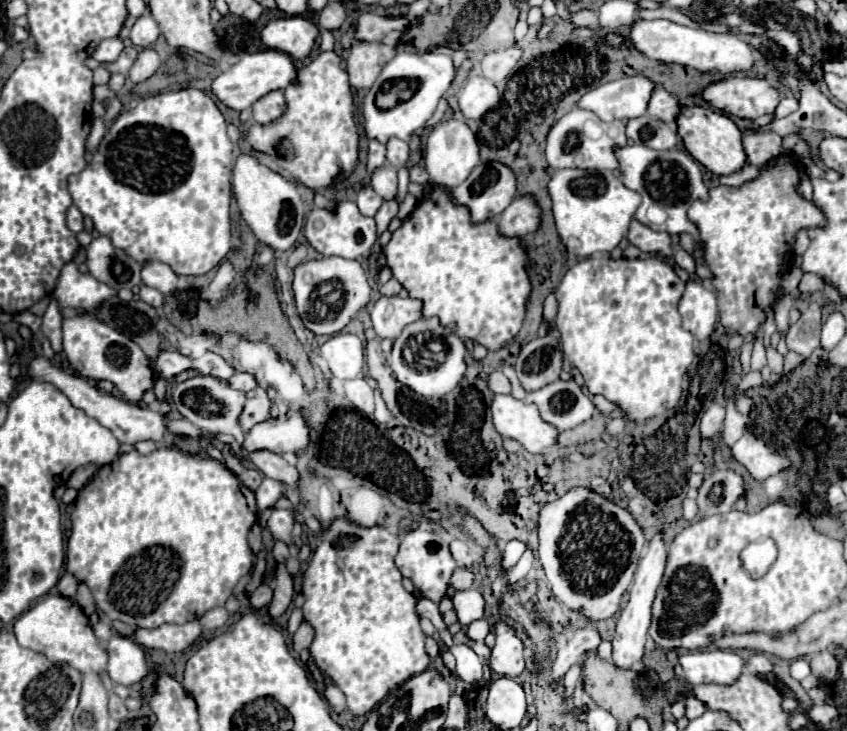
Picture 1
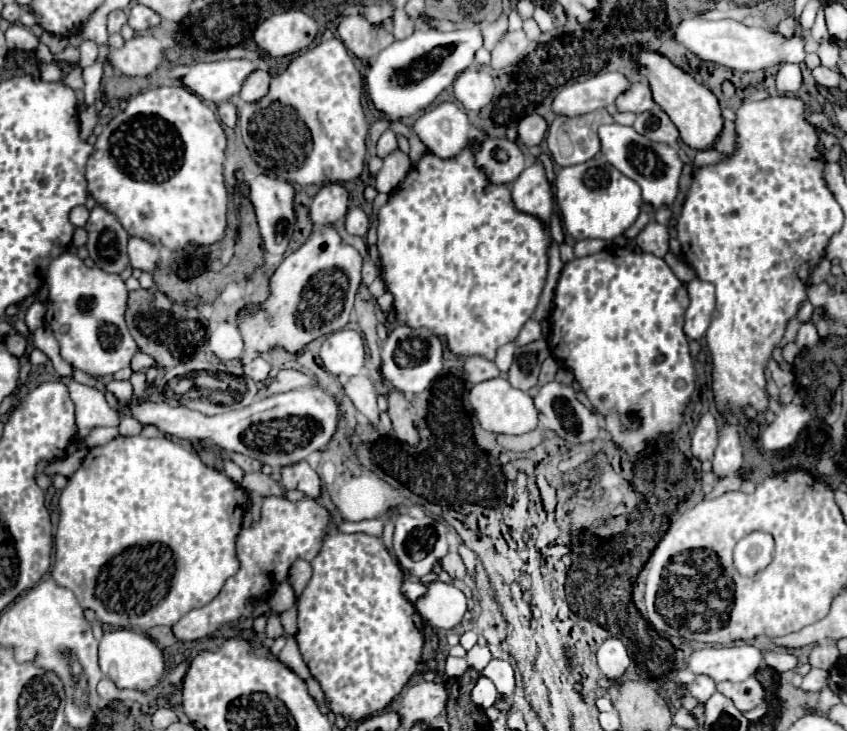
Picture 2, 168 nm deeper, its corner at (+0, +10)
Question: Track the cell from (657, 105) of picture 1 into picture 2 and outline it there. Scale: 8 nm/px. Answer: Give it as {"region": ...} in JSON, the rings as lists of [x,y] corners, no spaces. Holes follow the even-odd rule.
{"region":[[[639,81],[633,83],[633,89],[629,89],[629,93],[623,93],[617,99],[617,109],[619,111],[633,111],[633,113],[643,113],[653,109],[657,103],[651,95],[651,87],[647,81]]]}

